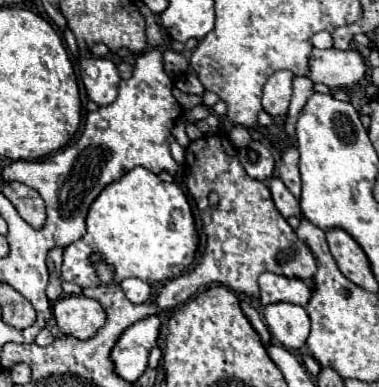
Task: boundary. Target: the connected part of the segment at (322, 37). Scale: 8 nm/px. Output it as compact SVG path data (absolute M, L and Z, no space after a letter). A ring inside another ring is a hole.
M319 31L319 33L313 35L311 43L313 43L313 47L317 47L317 49L329 49L329 47L333 45L333 37L331 37L329 31Z

